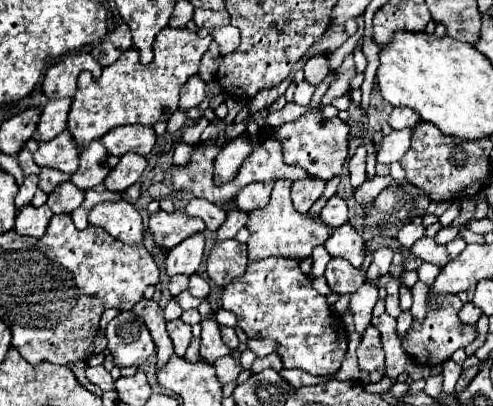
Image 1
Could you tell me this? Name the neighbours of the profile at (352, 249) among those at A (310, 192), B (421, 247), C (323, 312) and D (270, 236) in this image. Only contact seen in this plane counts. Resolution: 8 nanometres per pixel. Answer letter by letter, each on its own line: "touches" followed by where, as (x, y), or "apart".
A: apart
B: apart
C: apart
D: touches (328, 237)

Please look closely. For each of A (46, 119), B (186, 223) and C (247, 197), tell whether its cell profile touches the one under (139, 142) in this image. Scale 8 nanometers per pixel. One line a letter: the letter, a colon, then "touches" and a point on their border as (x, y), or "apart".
A: touches (127, 124)
B: apart
C: apart

